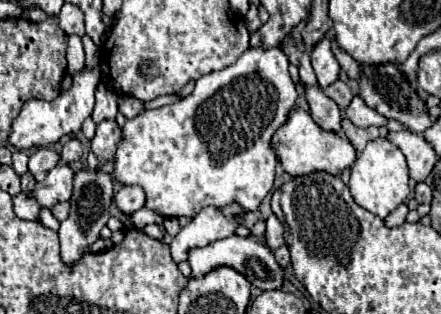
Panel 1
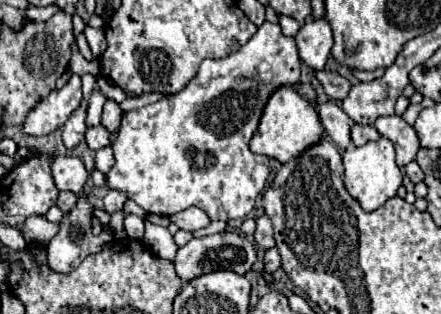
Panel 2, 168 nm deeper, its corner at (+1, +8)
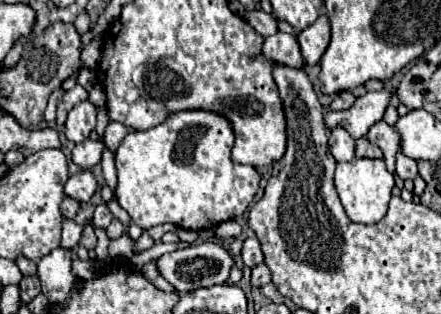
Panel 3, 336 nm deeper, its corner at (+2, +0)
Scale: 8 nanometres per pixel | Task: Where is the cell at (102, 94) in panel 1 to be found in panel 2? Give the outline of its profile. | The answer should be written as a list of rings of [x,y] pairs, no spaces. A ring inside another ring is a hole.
[[[107,100],[105,102],[105,108],[103,108],[103,118],[101,118],[101,124],[109,130],[109,132],[115,132],[121,124],[121,114],[123,110],[119,108],[119,104],[115,100]]]

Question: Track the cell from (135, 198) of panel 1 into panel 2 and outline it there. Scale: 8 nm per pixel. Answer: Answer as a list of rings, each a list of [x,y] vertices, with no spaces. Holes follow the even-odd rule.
[[[109,190],[109,194],[103,198],[103,204],[105,204],[105,210],[109,214],[113,212],[119,212],[123,208],[123,204],[127,202],[127,194],[123,190]]]

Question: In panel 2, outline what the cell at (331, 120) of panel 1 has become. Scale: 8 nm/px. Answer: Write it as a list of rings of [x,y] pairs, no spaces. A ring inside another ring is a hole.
[[[323,102],[319,104],[319,118],[331,136],[331,140],[339,148],[347,148],[351,144],[349,138],[349,116],[335,104],[335,102]]]

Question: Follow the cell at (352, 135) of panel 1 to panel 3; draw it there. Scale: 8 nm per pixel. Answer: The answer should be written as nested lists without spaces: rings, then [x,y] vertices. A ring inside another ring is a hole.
[[[360,138],[356,142],[356,156],[358,158],[382,158],[382,150],[378,146],[372,146],[366,138]]]

